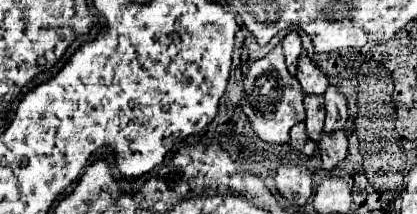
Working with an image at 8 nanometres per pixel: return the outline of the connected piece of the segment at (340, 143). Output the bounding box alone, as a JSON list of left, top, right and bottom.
[318,131,348,171]

